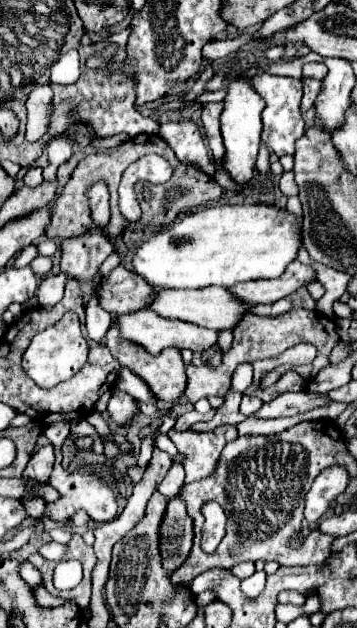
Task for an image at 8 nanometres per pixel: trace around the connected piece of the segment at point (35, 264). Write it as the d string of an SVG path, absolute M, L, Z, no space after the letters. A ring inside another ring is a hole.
M39 256L39 258L35 258L35 260L31 262L31 268L33 268L33 272L35 272L37 276L47 276L47 274L51 274L51 266L53 266L51 258L45 258L45 256Z

